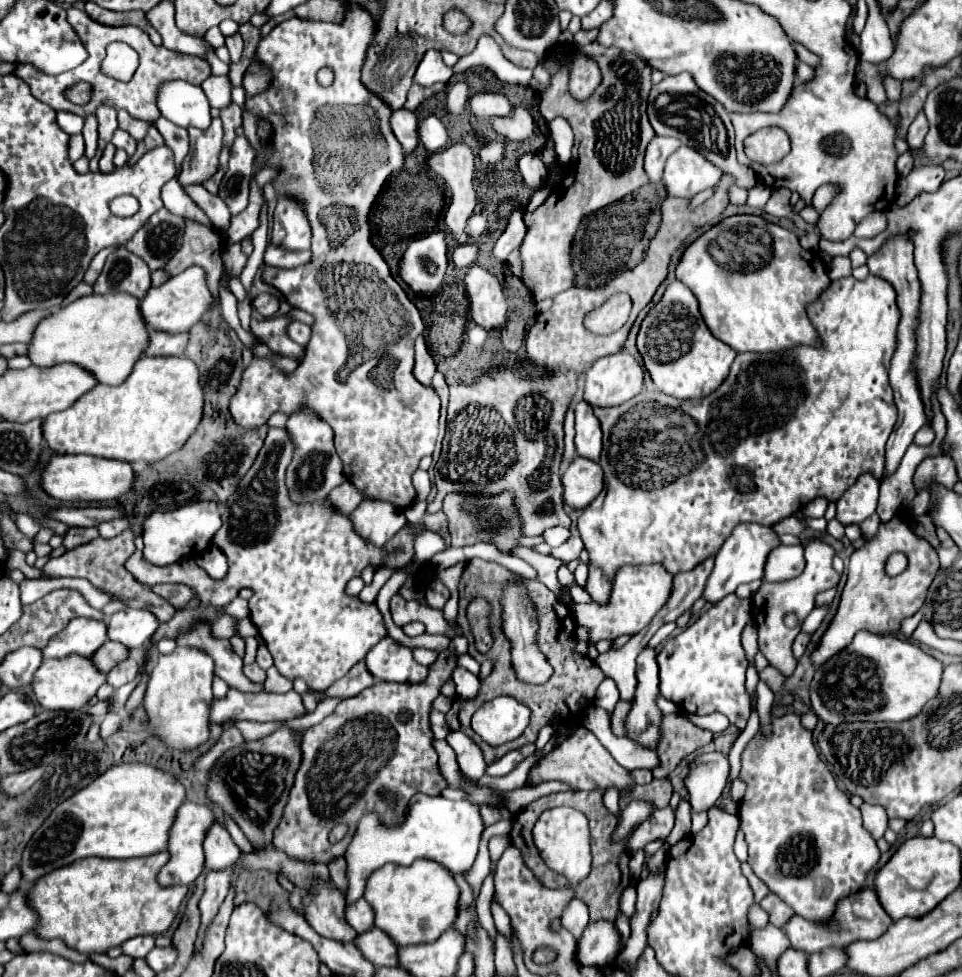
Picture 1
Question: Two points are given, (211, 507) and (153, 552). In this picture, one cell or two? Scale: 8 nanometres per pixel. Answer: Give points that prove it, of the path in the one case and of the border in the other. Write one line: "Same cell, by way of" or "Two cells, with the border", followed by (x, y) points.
Same cell, by way of (163, 542)

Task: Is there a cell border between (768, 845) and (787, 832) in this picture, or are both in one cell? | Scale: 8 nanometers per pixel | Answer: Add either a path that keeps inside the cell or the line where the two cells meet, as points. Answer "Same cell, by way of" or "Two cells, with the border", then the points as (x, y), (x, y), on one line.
Same cell, by way of (777, 839)

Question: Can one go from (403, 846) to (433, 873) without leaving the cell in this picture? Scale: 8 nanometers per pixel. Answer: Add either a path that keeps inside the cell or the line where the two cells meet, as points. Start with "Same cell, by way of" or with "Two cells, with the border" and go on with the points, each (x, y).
Two cells, with the border (373, 872), (389, 863), (409, 866), (414, 860), (425, 858), (435, 860), (437, 863), (442, 864), (442, 866), (449, 868), (450, 872), (454, 875)

